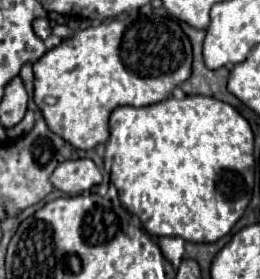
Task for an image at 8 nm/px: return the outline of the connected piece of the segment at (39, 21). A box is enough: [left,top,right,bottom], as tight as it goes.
[32,18,52,40]

